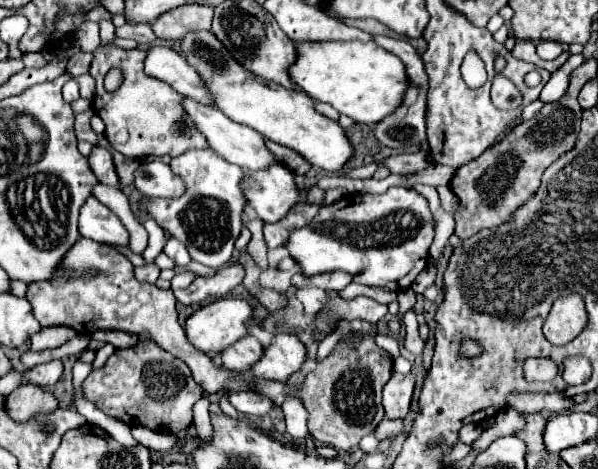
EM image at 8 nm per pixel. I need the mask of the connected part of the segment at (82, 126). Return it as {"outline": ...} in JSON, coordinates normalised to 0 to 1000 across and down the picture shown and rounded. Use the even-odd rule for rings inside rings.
{"outline":[[[142,237],[125,249],[125,284],[129,284],[132,301],[149,301],[152,309],[159,309],[166,296],[172,296],[172,288],[166,288],[152,275],[152,267],[149,267],[152,245],[156,245],[156,237]]]}

